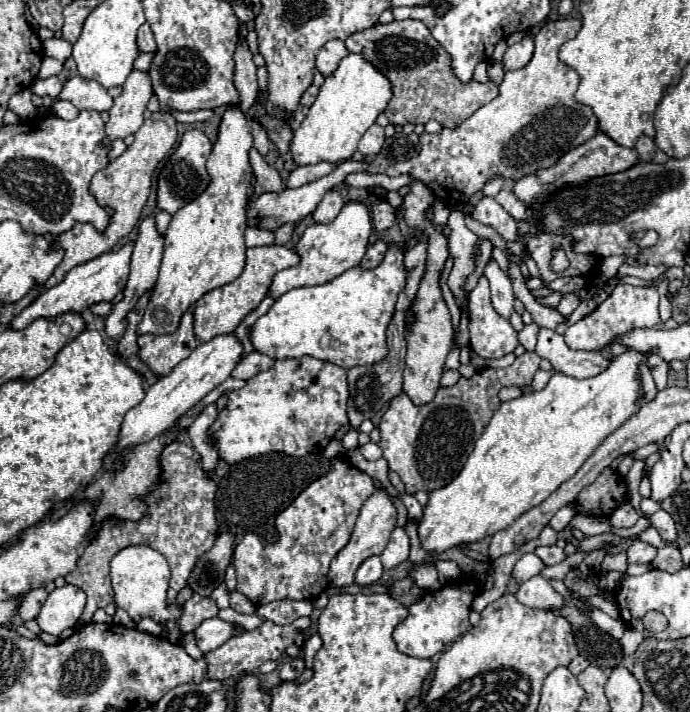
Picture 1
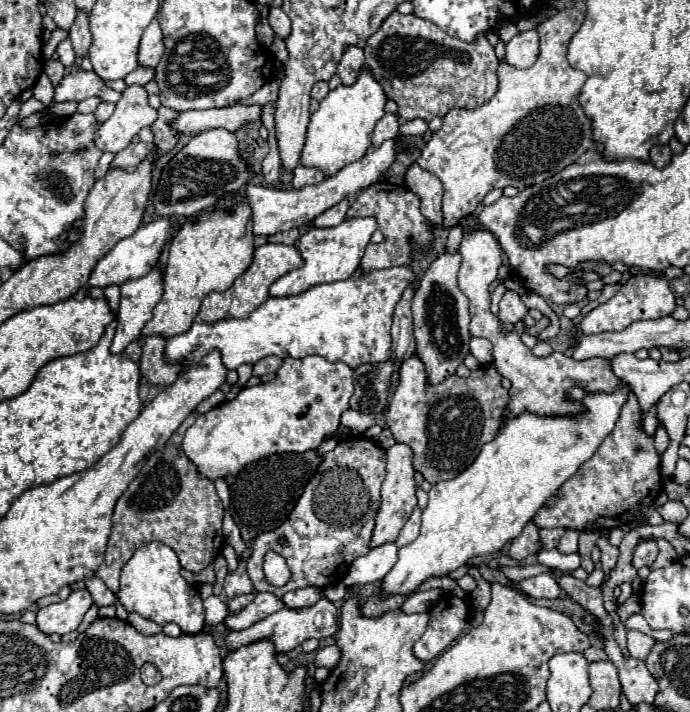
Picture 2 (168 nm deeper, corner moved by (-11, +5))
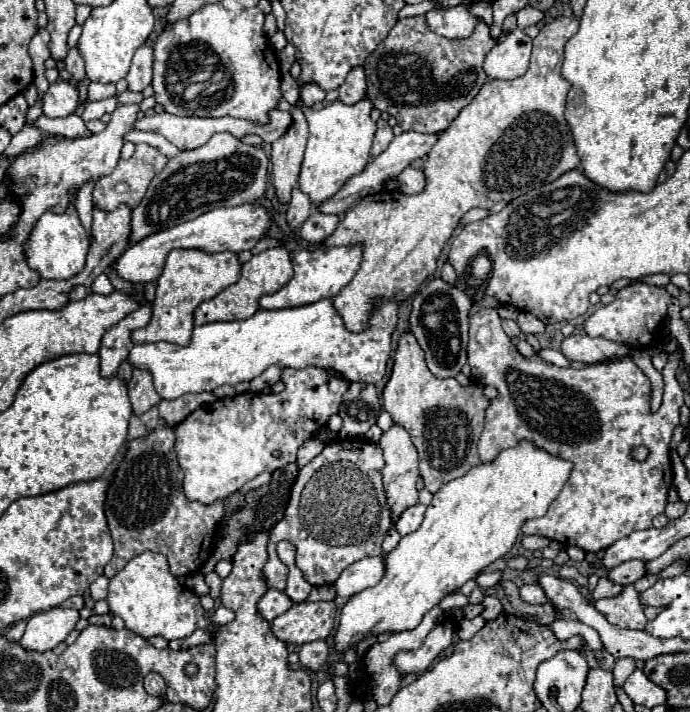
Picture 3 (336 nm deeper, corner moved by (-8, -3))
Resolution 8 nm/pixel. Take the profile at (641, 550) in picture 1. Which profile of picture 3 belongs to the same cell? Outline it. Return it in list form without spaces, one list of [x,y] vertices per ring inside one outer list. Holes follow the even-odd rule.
[[[629,560],[629,562],[623,562],[615,568],[611,568],[607,572],[607,576],[617,582],[617,584],[633,584],[635,580],[639,580],[641,576],[645,576],[645,562],[643,560]]]

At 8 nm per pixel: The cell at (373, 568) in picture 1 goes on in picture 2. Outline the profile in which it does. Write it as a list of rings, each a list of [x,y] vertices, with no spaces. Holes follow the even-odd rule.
[[[384,542],[376,548],[372,548],[366,556],[356,558],[350,564],[342,582],[348,588],[354,584],[378,582],[392,570],[392,566],[396,564],[396,558],[398,558],[398,546],[394,542]]]

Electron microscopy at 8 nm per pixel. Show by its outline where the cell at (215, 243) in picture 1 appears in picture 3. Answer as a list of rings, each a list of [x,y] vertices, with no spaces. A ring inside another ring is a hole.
[[[171,250],[163,268],[163,274],[157,280],[157,294],[153,300],[153,318],[151,322],[135,330],[131,334],[131,340],[135,344],[145,342],[171,342],[177,346],[185,346],[191,340],[193,332],[193,312],[195,308],[215,298],[219,292],[229,288],[241,278],[241,262],[235,252],[201,252],[201,250]]]

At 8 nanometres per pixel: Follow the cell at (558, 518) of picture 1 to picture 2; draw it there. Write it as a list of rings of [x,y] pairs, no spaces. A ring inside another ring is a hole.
[[[542,528],[540,530],[540,540],[542,540],[542,550],[556,550],[558,546],[558,540],[562,538],[566,530],[564,528],[552,528],[552,530],[546,530]]]

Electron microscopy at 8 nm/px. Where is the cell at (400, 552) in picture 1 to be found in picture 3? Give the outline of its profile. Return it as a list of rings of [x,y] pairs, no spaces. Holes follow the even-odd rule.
[[[423,504],[409,506],[409,508],[399,516],[399,522],[395,524],[397,532],[399,532],[401,536],[407,536],[409,532],[415,532],[415,530],[421,526],[423,514],[425,514],[425,506],[423,506]]]

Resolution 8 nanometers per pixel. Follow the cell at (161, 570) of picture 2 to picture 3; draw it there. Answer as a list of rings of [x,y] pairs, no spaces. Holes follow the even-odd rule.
[[[143,552],[135,556],[121,572],[117,572],[109,582],[107,604],[111,614],[121,616],[125,628],[131,632],[151,638],[163,636],[165,640],[191,636],[197,628],[207,628],[209,620],[199,604],[199,596],[183,594],[183,586],[169,572],[167,558],[157,552]]]

